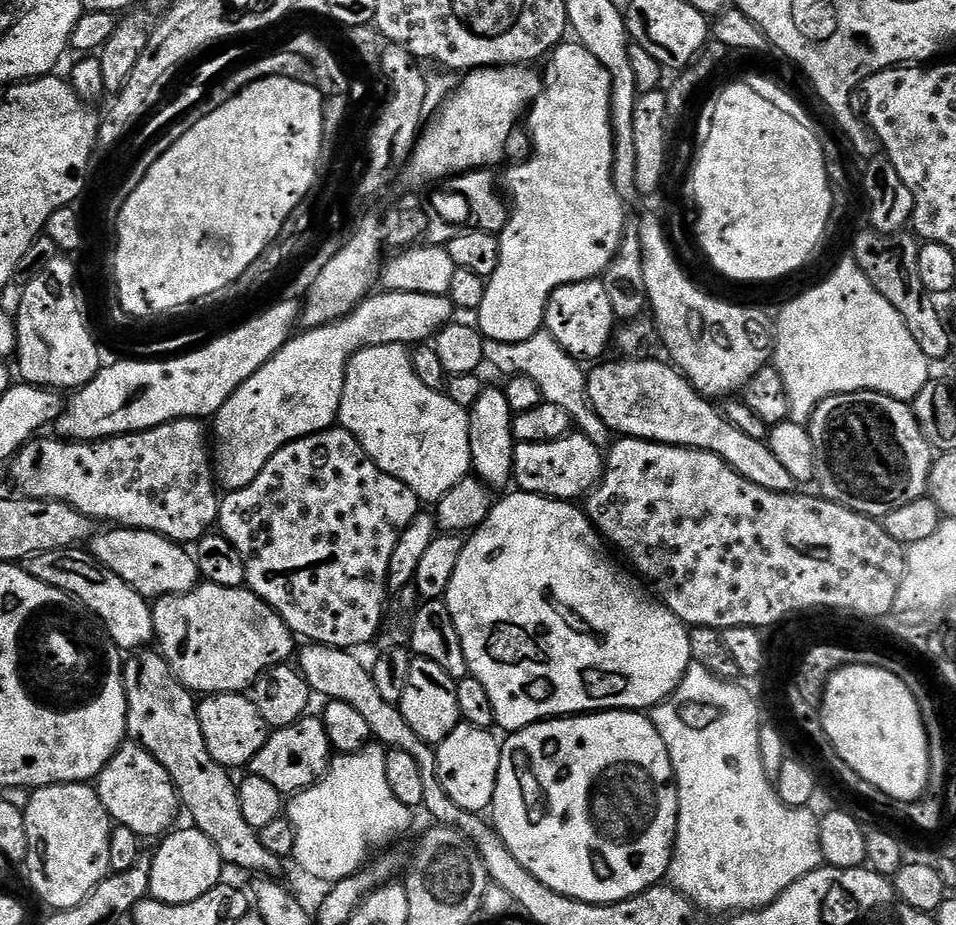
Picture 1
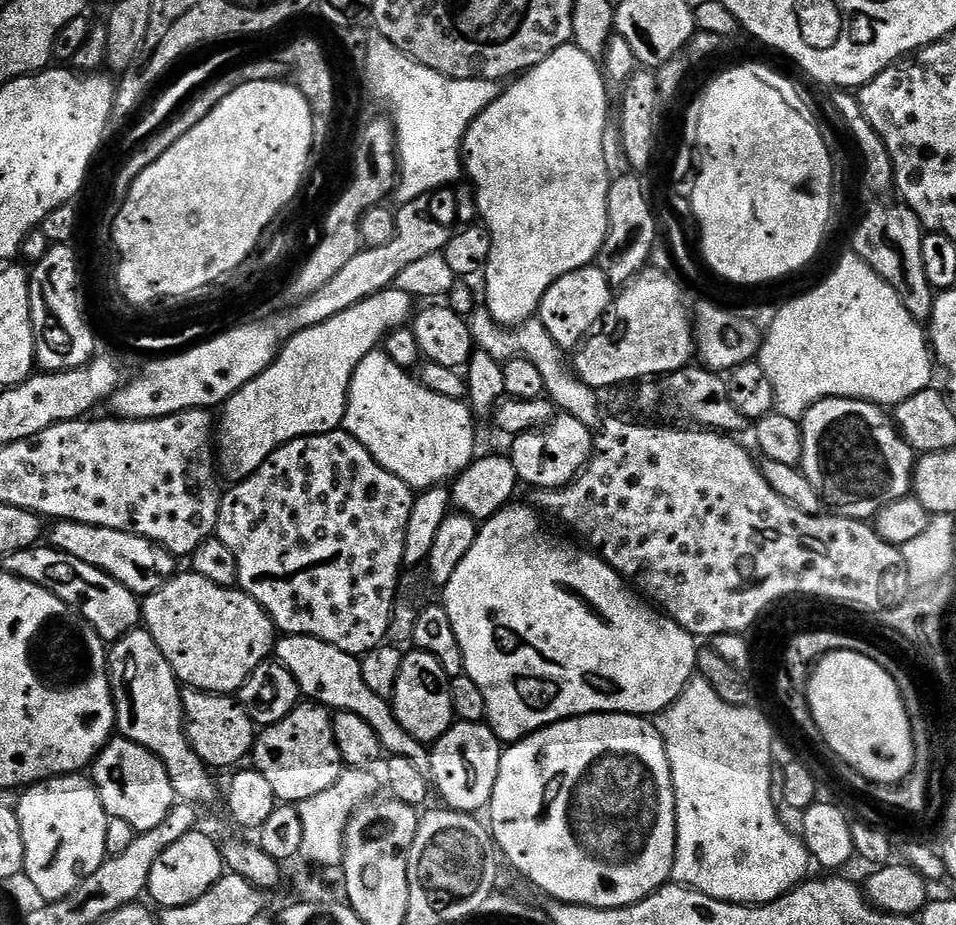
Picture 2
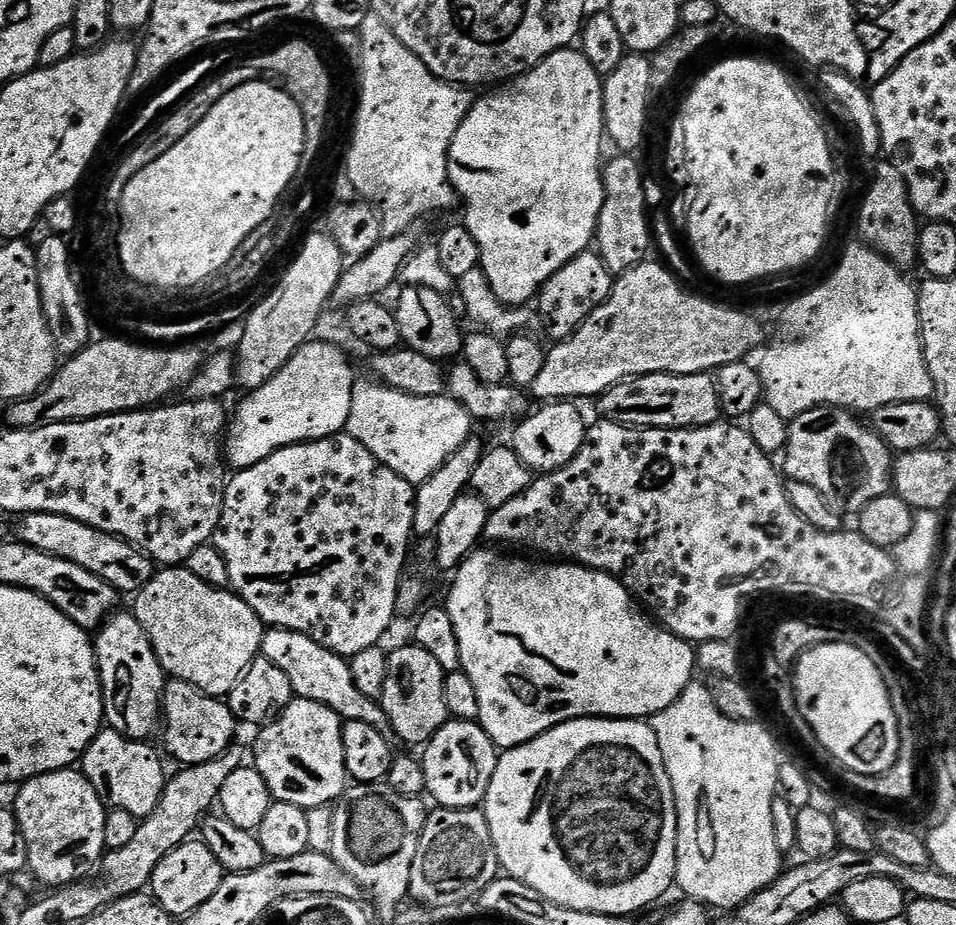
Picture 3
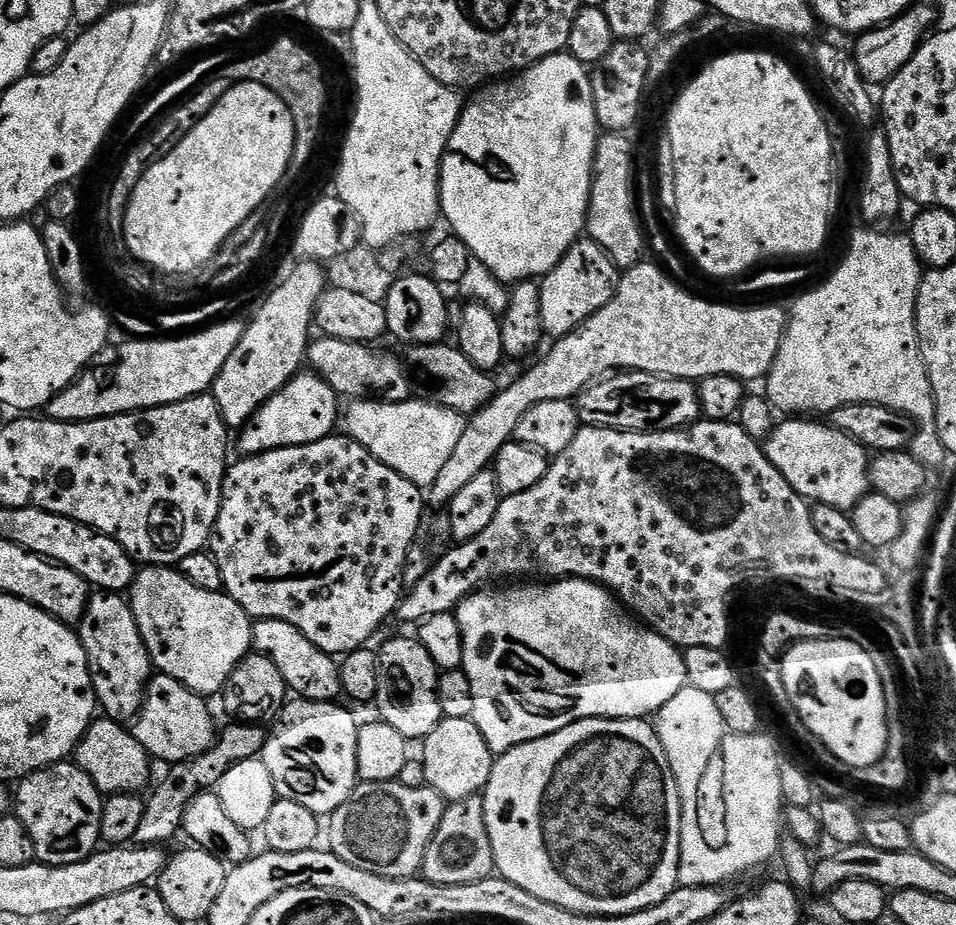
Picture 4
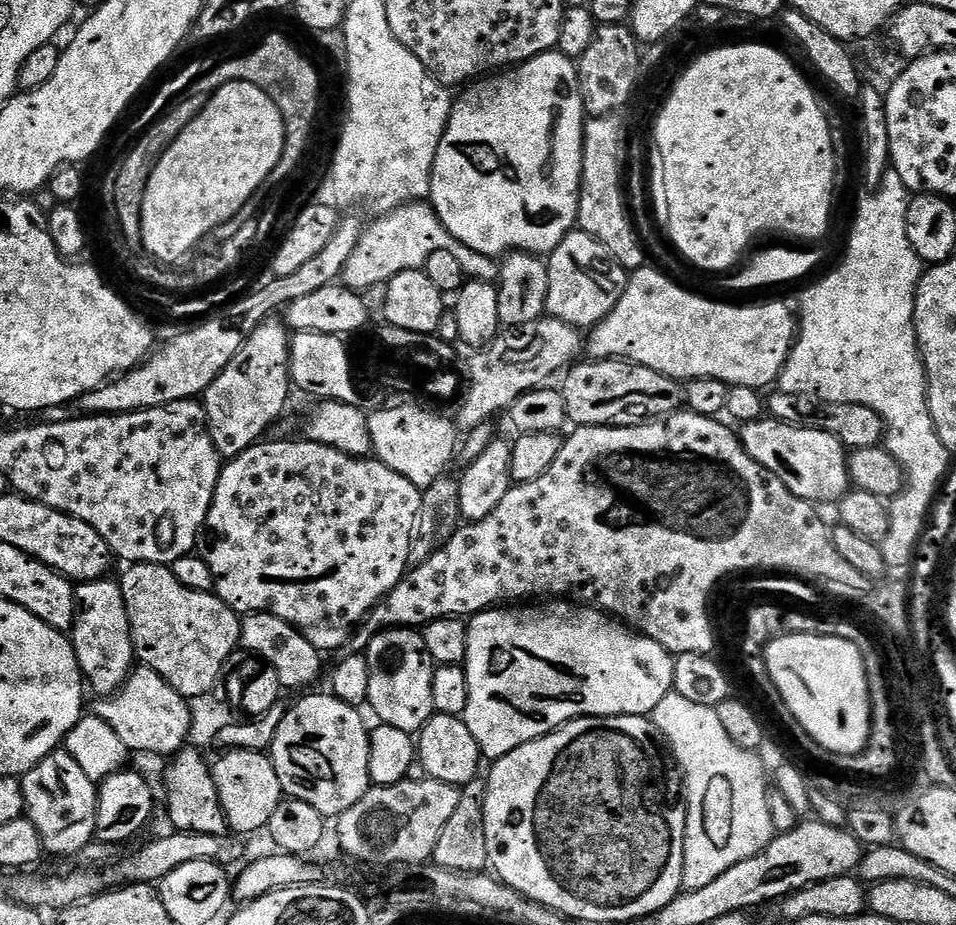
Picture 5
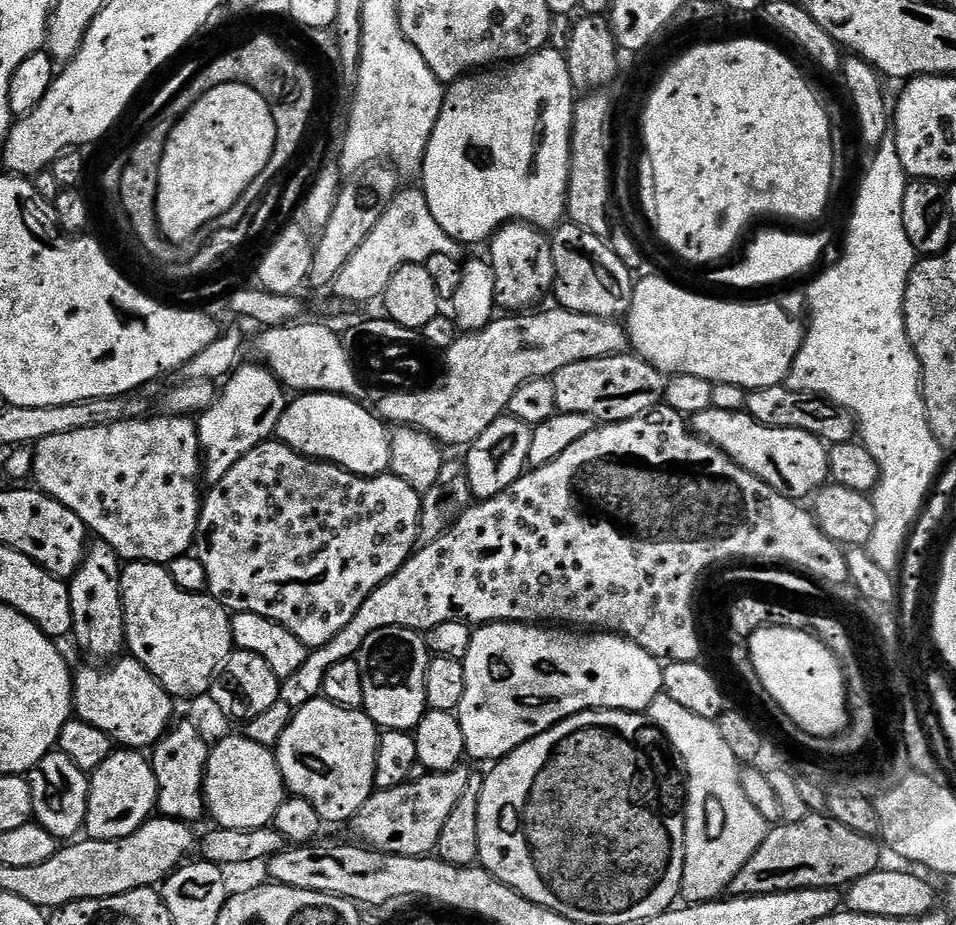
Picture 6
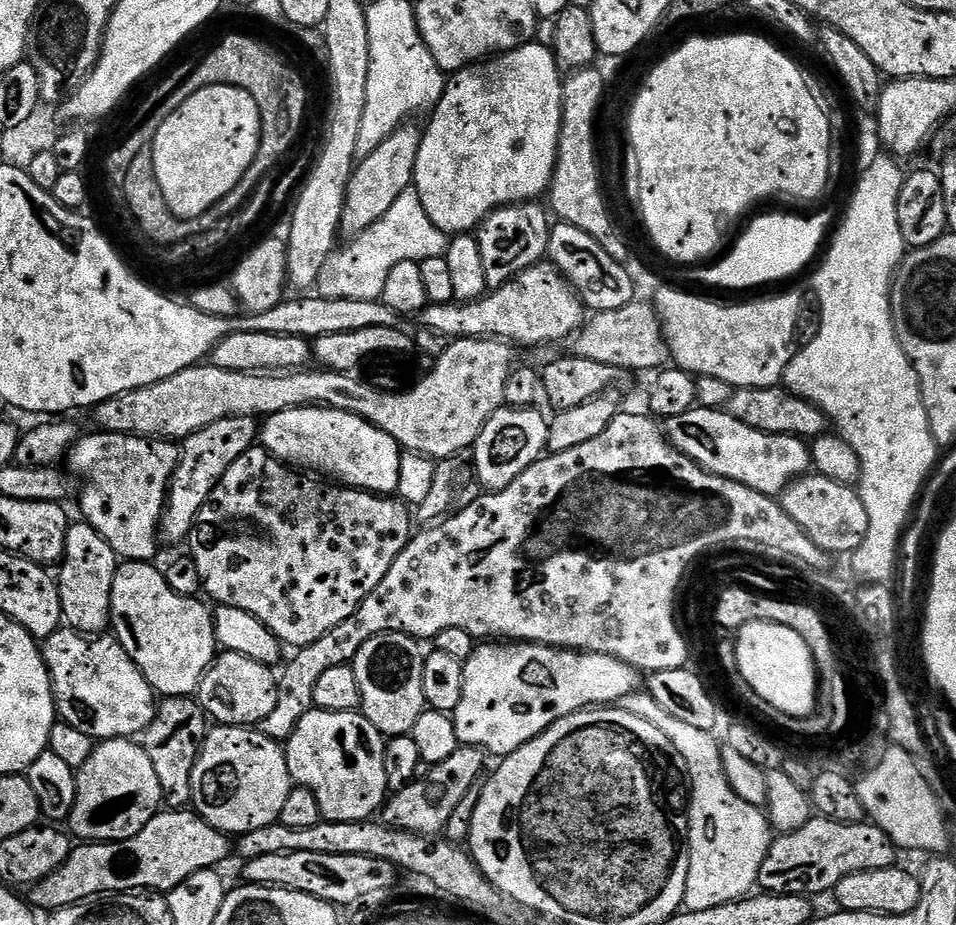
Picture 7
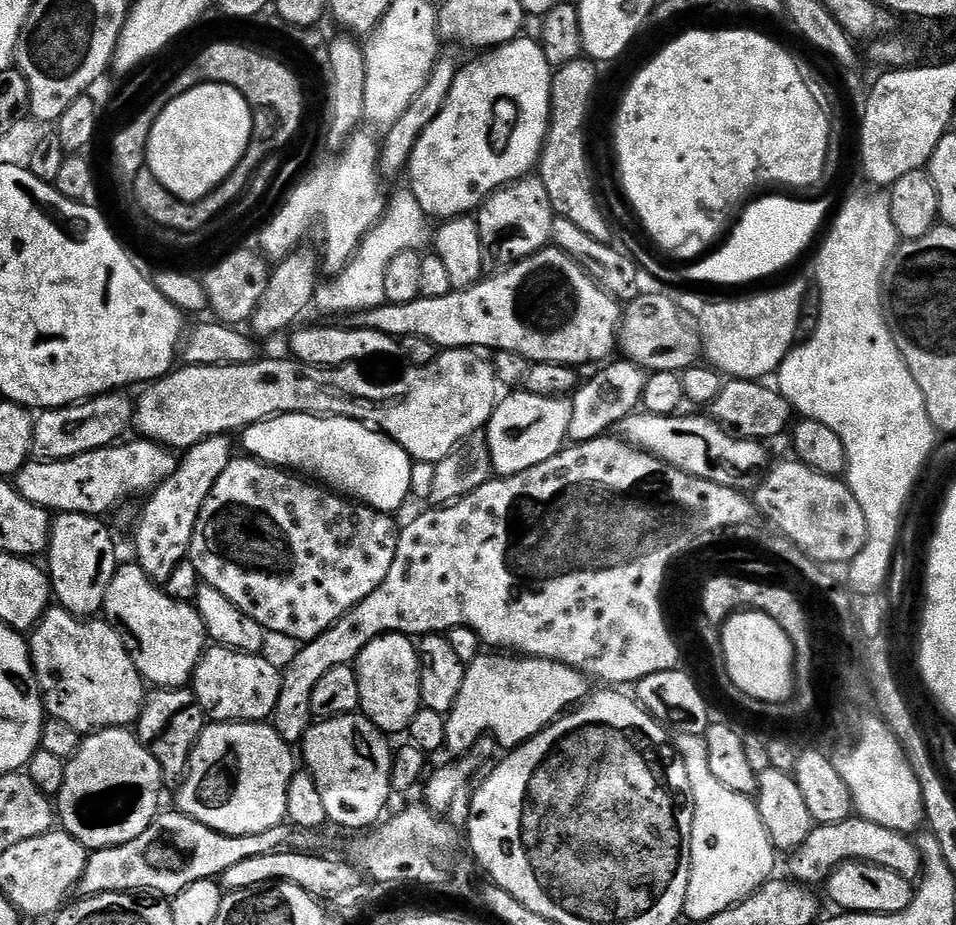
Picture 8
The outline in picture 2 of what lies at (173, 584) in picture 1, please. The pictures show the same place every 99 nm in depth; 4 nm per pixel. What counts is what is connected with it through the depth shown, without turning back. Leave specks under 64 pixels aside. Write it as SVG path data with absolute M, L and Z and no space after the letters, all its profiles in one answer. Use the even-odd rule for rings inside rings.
M73 520L53 523L51 528L46 540L57 552L70 554L70 558L79 558L82 562L90 562L90 566L98 566L98 570L102 570L106 574L110 574L110 578L122 582L122 586L126 586L126 590L130 590L138 597L143 598L156 592L164 581L171 580L177 571L177 557L173 556L171 552L167 552L161 544L155 544L153 540L147 540L122 530L79 524Z

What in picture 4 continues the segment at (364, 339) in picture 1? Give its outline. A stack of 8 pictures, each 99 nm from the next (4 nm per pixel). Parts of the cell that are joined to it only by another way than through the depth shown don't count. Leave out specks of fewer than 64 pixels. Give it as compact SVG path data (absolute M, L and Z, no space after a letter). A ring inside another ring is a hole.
M301 370L274 398L267 400L253 414L252 419L239 429L240 448L245 457L257 456L275 448L293 448L333 435L337 431L336 415L341 415L342 404L336 391L311 370Z

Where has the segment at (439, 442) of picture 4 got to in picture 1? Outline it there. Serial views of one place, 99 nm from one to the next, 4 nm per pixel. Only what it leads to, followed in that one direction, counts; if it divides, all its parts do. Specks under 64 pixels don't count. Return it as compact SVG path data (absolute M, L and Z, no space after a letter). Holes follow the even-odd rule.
M403 344L362 348L352 355L344 375L338 424L358 441L379 468L406 482L406 486L410 486L410 490L414 490L416 497L425 505L435 506L472 472L468 409L458 406L458 402L444 392L435 392L424 385L418 374L414 374L411 351Z

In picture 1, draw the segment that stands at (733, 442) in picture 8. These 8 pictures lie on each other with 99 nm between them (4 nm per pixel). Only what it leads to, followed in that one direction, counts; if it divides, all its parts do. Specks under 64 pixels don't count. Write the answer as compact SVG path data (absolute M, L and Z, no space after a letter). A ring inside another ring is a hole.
M847 392L826 398L814 410L807 425L814 442L815 487L825 500L846 506L867 516L883 518L898 506L925 499L934 459L934 449L916 421L911 403L890 398L881 392Z

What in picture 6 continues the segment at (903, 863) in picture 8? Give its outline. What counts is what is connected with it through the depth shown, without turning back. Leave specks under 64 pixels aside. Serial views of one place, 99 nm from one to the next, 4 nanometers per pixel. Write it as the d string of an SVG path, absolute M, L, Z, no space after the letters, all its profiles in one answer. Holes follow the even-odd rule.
M809 814L802 822L781 822L769 831L750 862L738 870L731 895L765 896L799 888L843 889L881 867L881 845L876 843L873 837L849 830L827 814Z

